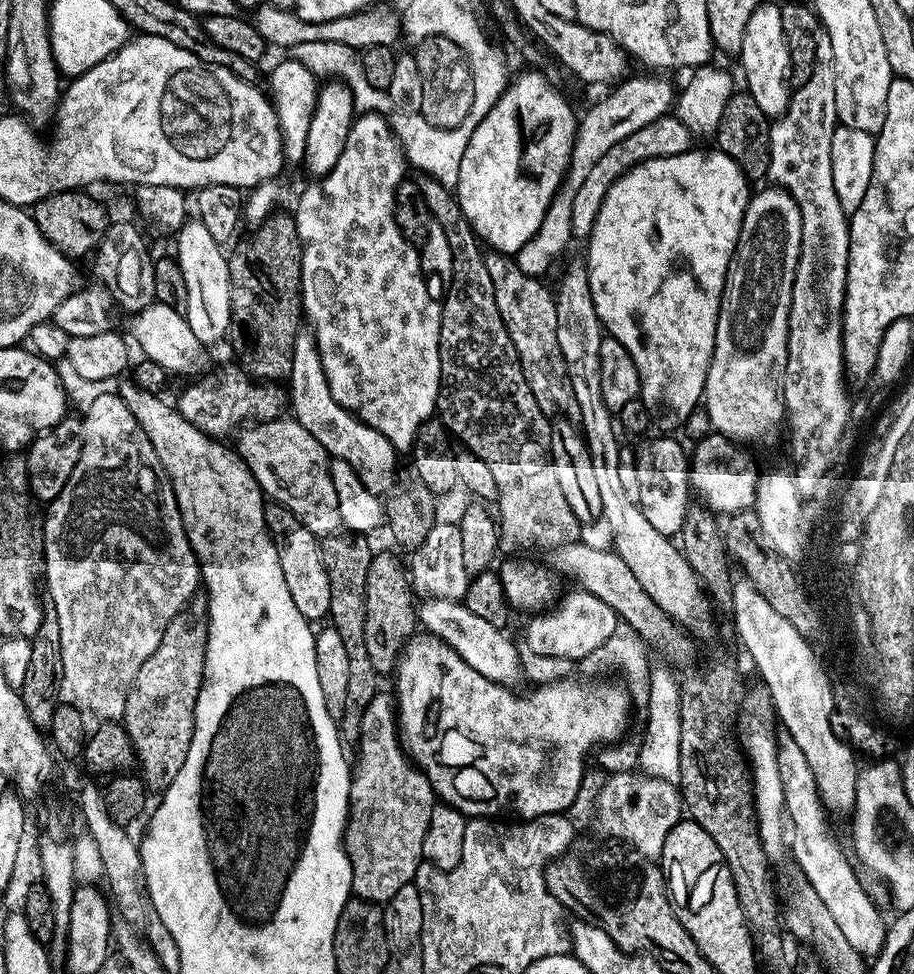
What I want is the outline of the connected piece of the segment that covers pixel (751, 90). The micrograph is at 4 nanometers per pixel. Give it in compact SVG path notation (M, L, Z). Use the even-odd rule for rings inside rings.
M760 3L746 22L746 34L742 37L742 50L738 53L740 68L744 71L746 91L754 98L758 110L770 118L779 118L788 108L790 95L790 54L786 38L782 34L782 14L780 4Z

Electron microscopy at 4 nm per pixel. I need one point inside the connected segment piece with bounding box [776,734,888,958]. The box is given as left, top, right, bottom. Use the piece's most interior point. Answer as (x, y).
(829, 873)

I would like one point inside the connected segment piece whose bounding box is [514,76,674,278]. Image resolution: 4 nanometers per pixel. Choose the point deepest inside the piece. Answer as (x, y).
(635, 102)

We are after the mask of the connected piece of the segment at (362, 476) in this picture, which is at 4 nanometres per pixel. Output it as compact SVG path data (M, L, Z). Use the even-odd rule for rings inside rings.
M301 331L294 342L292 372L286 381L286 391L290 397L291 415L303 428L310 430L314 438L318 438L329 457L350 462L360 481L372 492L388 494L393 491L397 483L396 447L386 438L382 438L378 430L366 426L358 417L334 402L334 394L330 394L328 389L326 374L322 370L322 362L311 331Z

